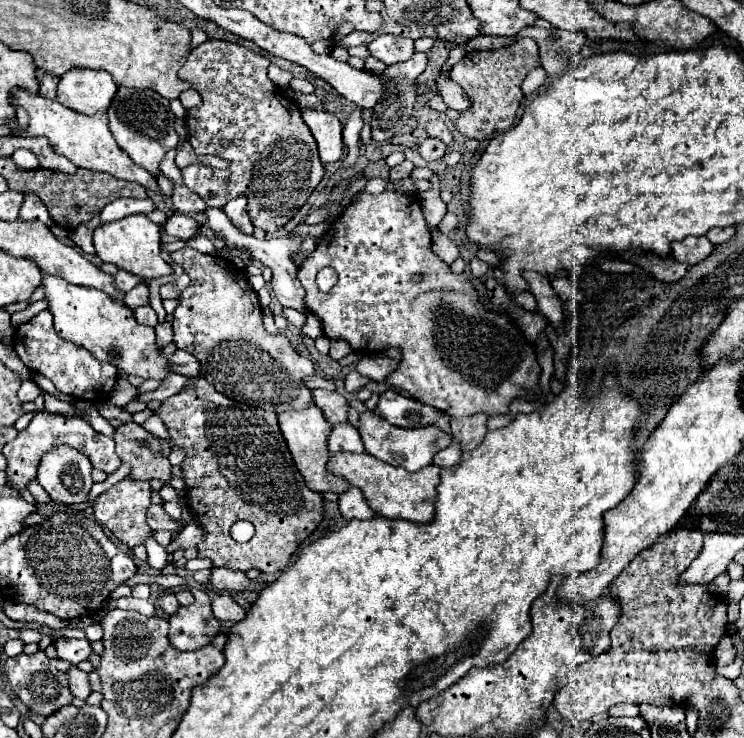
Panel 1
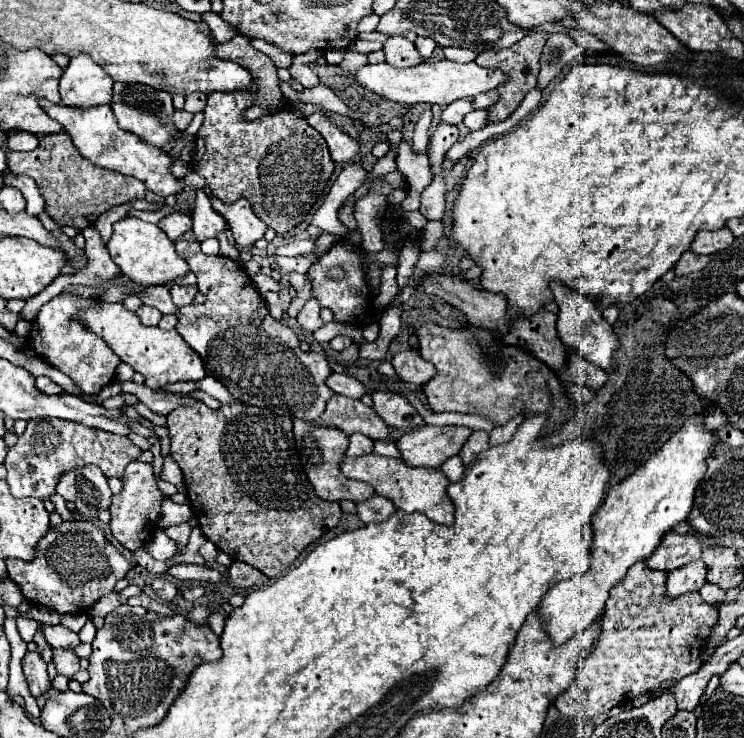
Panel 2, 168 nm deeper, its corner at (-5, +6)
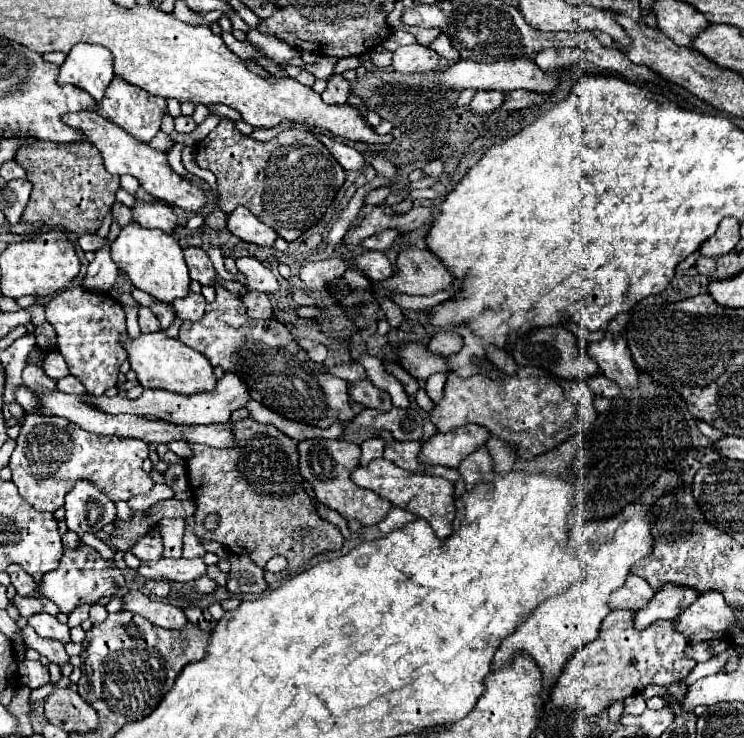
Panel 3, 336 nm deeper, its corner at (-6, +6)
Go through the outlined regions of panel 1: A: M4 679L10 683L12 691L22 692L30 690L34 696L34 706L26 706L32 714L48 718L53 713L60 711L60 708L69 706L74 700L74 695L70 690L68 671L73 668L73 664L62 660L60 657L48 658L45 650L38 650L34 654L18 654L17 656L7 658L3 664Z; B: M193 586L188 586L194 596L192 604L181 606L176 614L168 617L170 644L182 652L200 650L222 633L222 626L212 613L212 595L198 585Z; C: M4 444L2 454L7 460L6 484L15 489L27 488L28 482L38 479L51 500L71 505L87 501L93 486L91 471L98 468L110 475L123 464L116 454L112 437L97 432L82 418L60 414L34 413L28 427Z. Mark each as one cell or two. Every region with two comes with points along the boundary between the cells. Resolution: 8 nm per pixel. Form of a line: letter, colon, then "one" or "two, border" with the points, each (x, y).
A: one
B: one
C: two, border (93, 467), (74, 447), (59, 444), (49, 448), (41, 456), (36, 466), (36, 478)

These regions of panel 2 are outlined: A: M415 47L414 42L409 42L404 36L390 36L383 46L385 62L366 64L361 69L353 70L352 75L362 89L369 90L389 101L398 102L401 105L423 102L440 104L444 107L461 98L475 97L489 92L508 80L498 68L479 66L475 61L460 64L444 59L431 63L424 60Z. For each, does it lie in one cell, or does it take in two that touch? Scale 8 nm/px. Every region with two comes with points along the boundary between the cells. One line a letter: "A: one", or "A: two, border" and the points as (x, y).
A: two, border (425, 60), (408, 67), (395, 67), (384, 62)

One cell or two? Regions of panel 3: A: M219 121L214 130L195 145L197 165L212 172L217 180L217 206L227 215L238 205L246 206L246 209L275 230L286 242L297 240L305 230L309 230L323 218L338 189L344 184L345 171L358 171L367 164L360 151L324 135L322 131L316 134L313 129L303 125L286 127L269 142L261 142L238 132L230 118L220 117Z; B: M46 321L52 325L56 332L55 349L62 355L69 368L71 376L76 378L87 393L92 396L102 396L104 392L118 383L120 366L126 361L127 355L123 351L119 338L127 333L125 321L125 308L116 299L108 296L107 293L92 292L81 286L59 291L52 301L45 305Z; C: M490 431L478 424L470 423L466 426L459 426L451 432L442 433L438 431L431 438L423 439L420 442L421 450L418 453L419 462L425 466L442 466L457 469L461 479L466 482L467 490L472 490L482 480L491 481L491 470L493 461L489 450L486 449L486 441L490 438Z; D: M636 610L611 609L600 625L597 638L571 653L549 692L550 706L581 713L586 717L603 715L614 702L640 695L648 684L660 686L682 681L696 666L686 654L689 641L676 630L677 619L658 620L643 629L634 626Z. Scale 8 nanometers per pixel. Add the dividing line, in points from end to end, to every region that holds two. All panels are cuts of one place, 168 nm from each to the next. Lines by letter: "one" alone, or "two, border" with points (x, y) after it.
A: two, border (318, 134), (319, 141), (345, 170)
B: one
C: two, border (484, 447), (479, 446), (467, 454), (458, 463), (457, 469)
D: one

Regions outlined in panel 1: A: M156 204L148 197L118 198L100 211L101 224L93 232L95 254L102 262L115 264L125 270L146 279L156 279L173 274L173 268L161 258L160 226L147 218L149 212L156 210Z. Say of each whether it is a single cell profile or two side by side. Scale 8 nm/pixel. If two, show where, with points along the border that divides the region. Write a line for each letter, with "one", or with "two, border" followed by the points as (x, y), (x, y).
A: two, border (147, 214), (136, 212), (101, 223)

